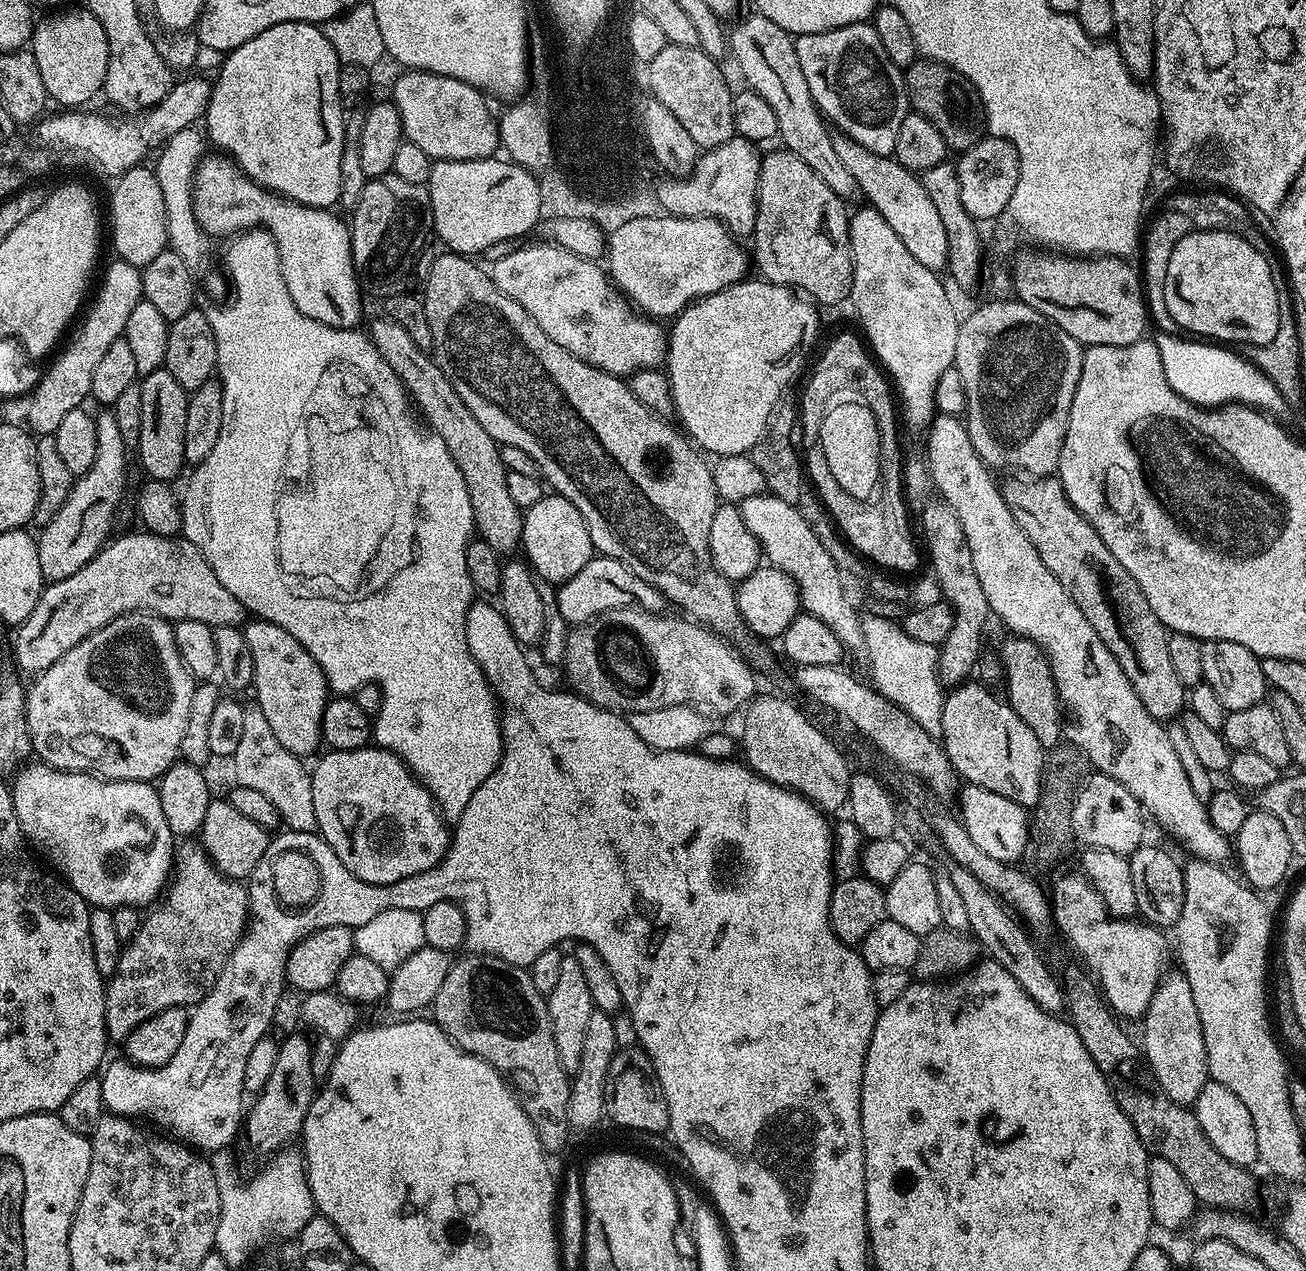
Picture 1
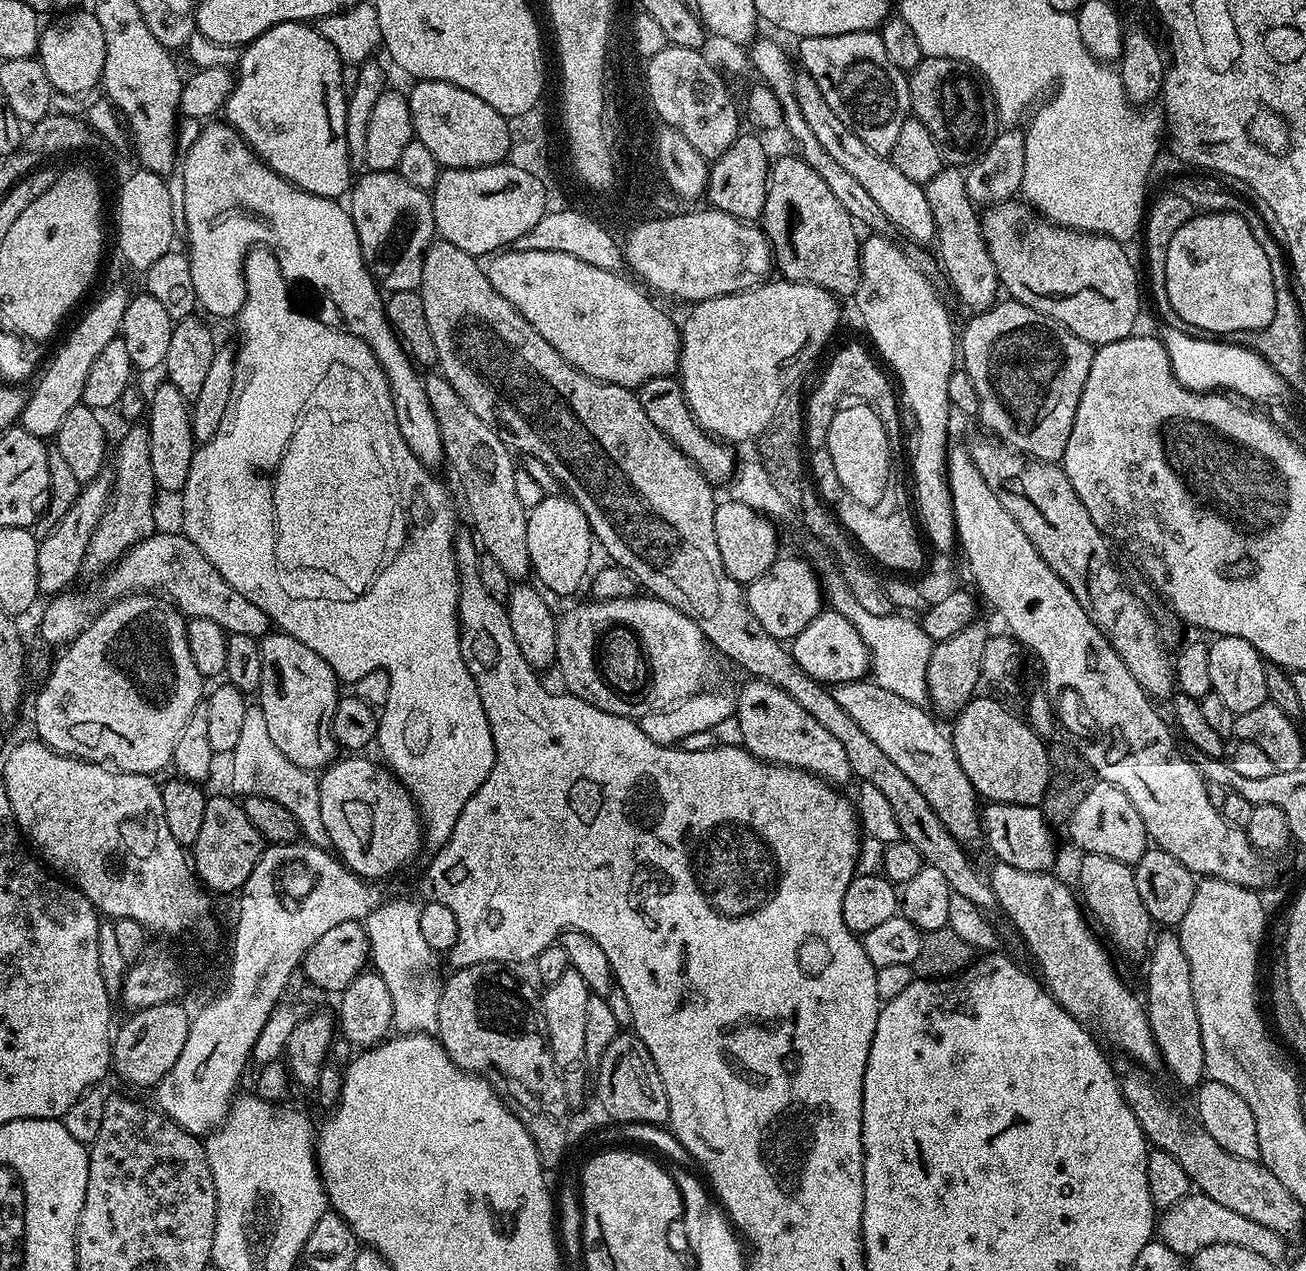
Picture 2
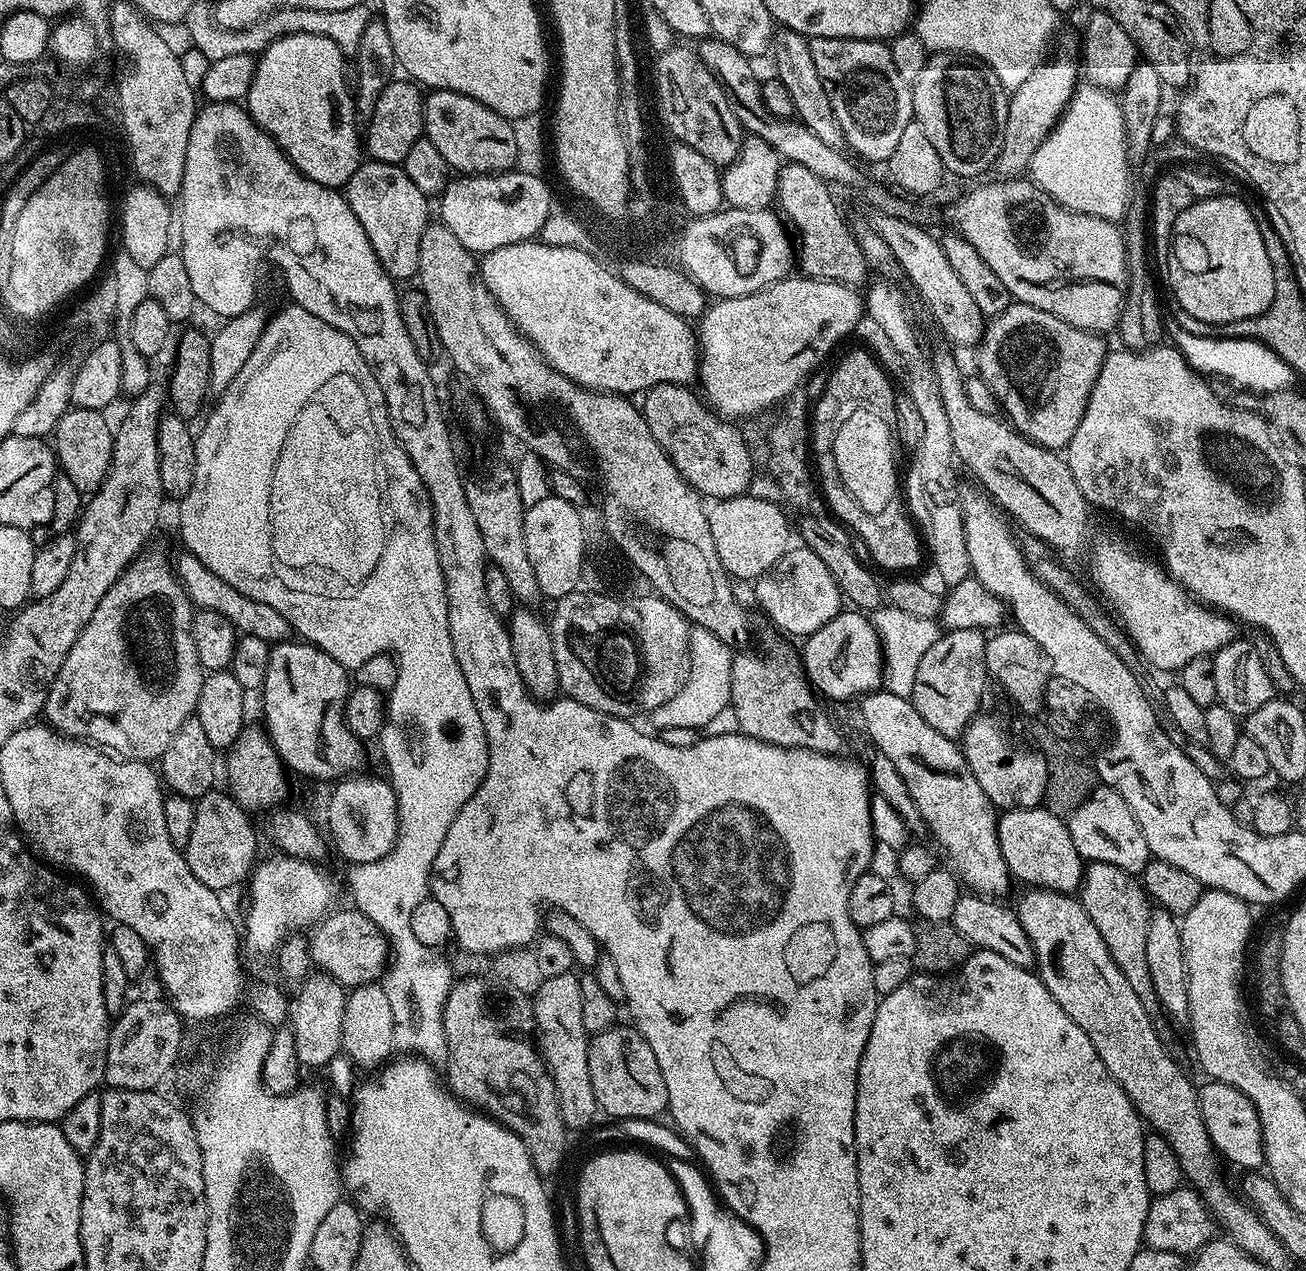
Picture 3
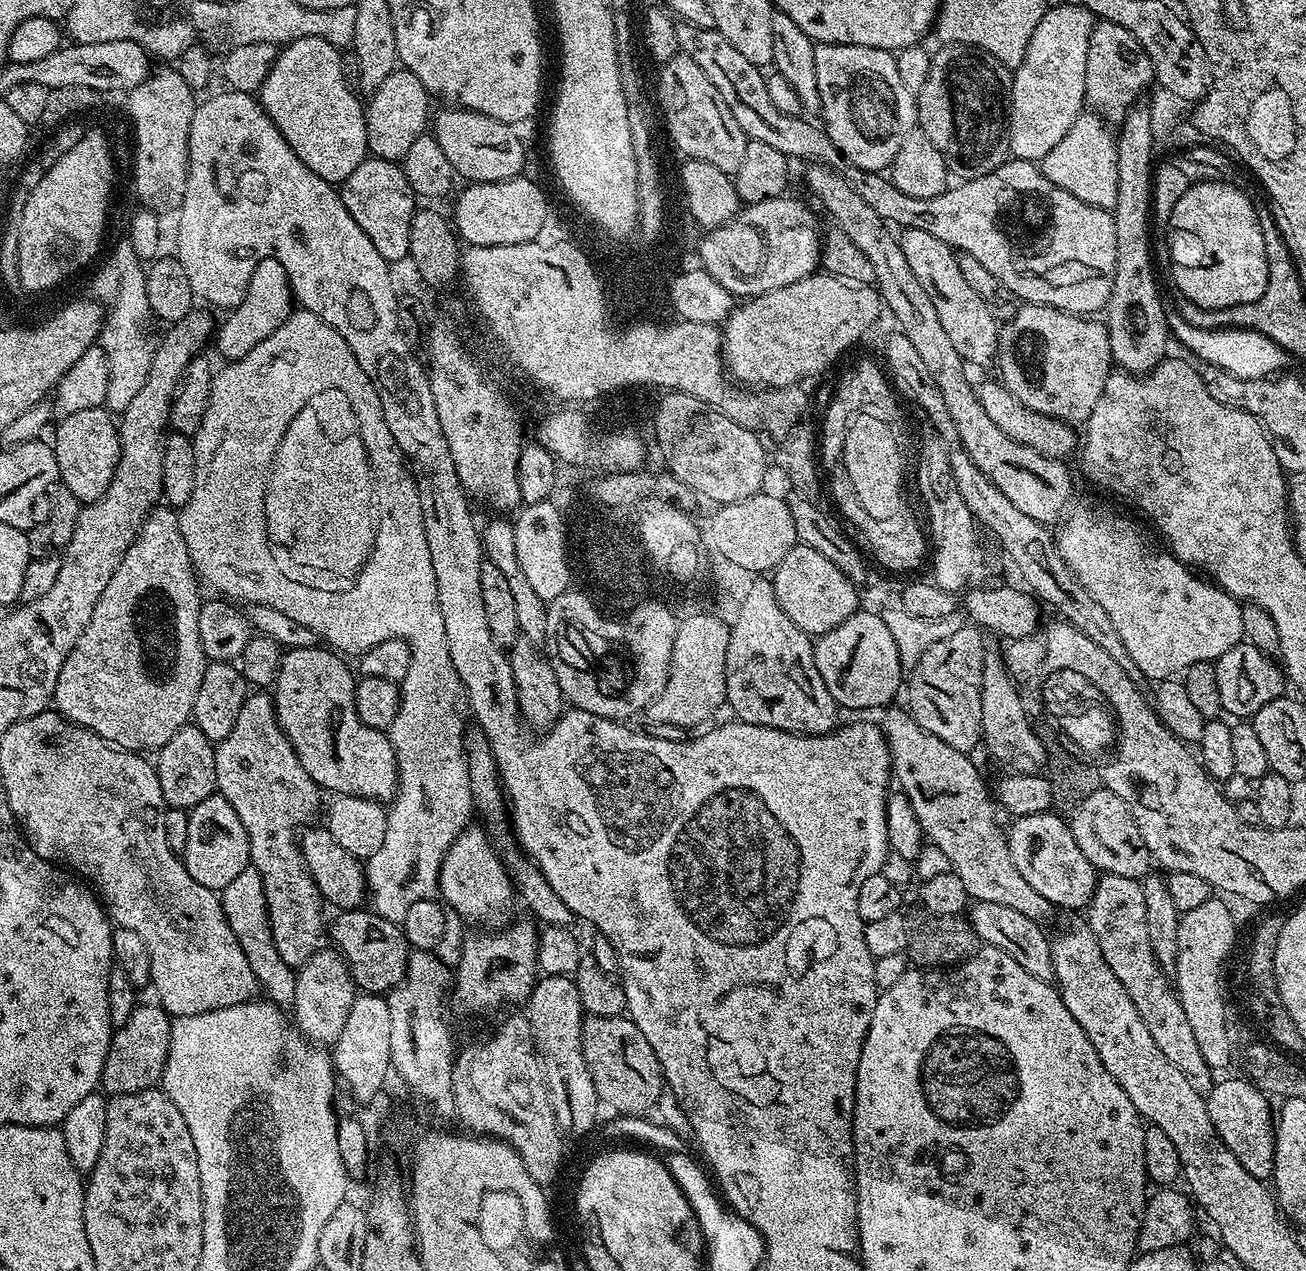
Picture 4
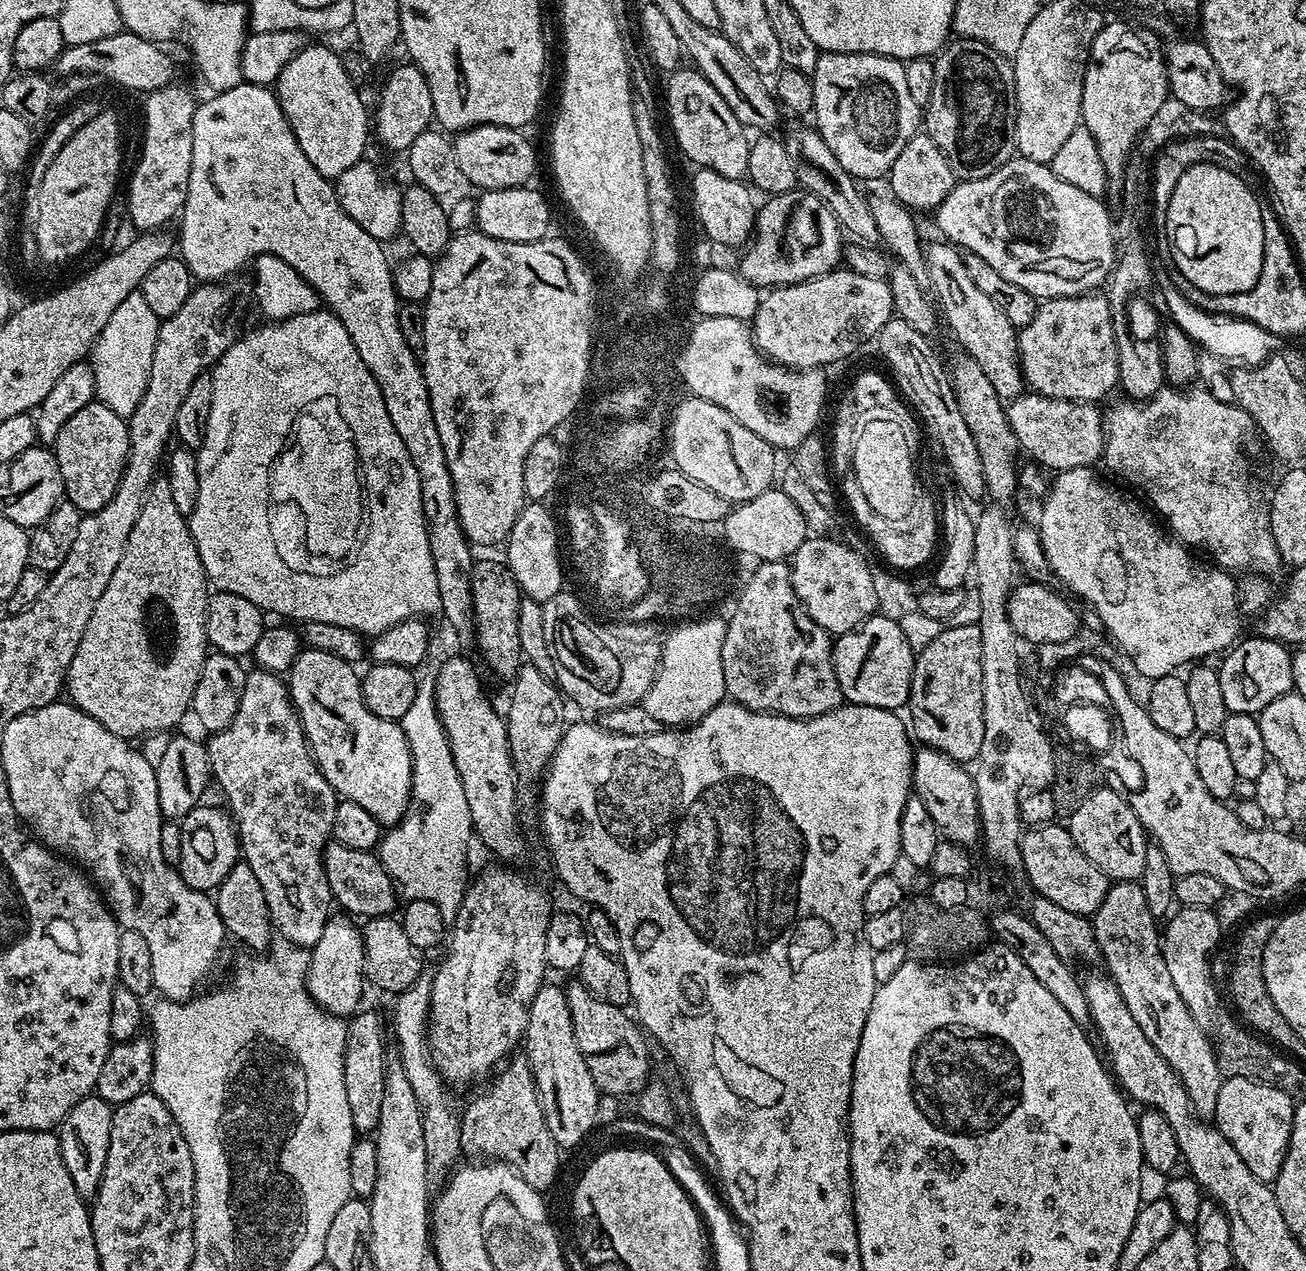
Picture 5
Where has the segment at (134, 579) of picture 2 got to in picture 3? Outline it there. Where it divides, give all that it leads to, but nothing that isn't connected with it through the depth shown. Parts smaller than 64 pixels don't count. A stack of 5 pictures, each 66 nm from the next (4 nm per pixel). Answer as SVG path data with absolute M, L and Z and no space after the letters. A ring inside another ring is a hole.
M181 551L181 556L174 560L174 571L179 579L180 585L186 590L186 594L191 598L193 605L197 609L218 610L218 614L230 618L237 633L262 638L270 646L282 644L293 639L294 633L290 622L278 614L271 606L266 606L266 602L254 602L254 598L246 598L246 594L238 594L230 582L222 582L214 570L210 570L200 561L195 554L190 551Z

